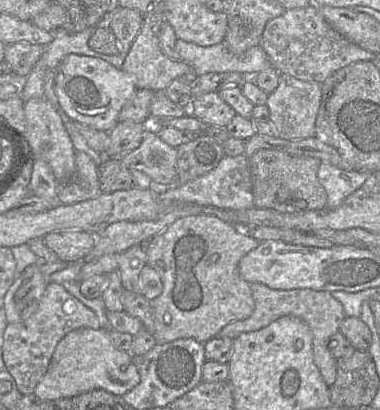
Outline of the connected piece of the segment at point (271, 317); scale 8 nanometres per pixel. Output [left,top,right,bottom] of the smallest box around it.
[217,282,346,387]

